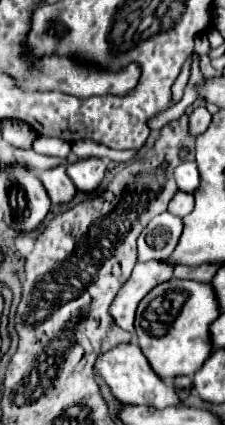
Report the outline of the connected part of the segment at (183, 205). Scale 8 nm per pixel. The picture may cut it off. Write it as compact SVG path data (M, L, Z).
M178 191L178 193L174 195L174 199L170 201L170 205L168 205L168 211L170 211L172 215L176 215L176 217L184 217L184 215L188 215L192 209L194 209L194 195L188 195L188 193L184 193L184 191Z

